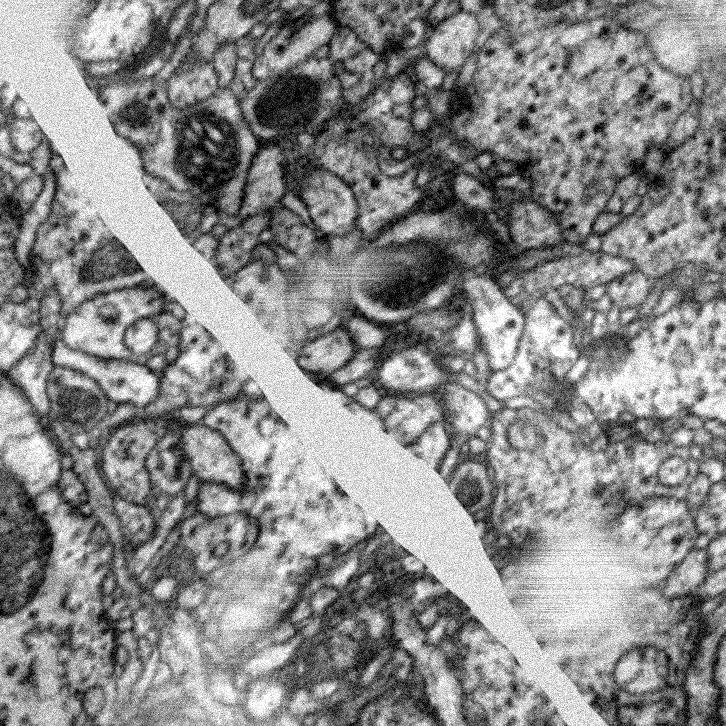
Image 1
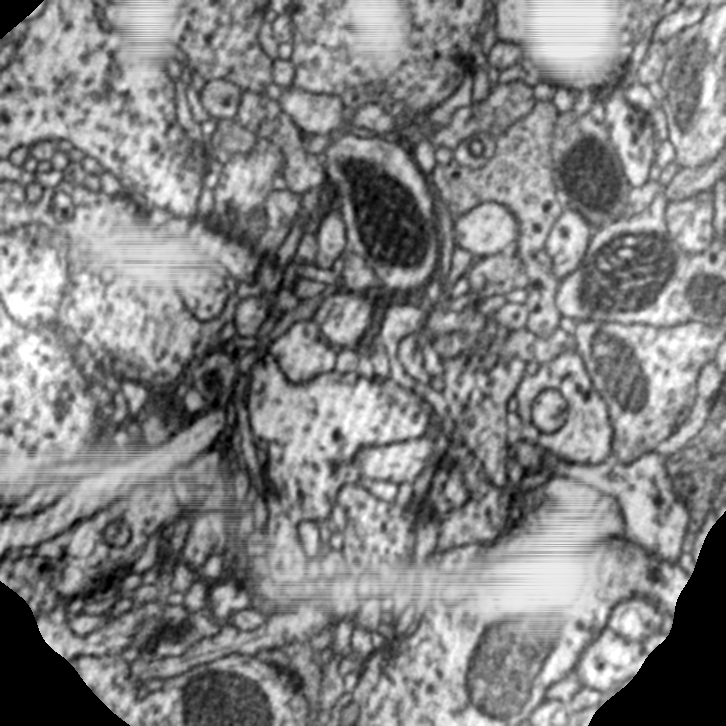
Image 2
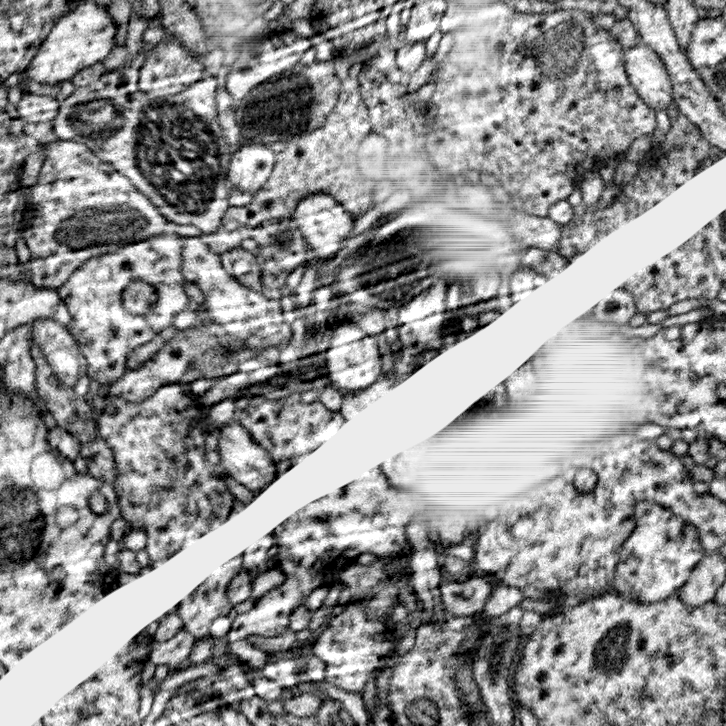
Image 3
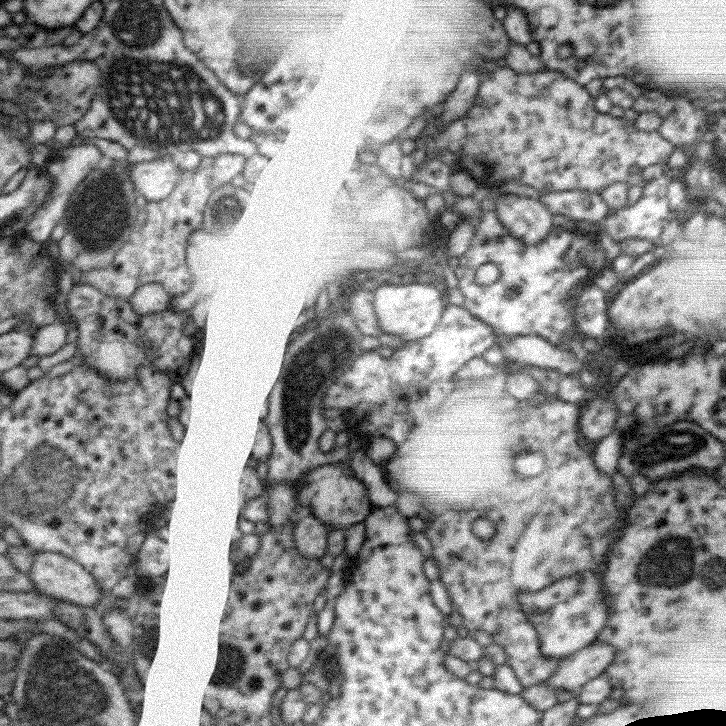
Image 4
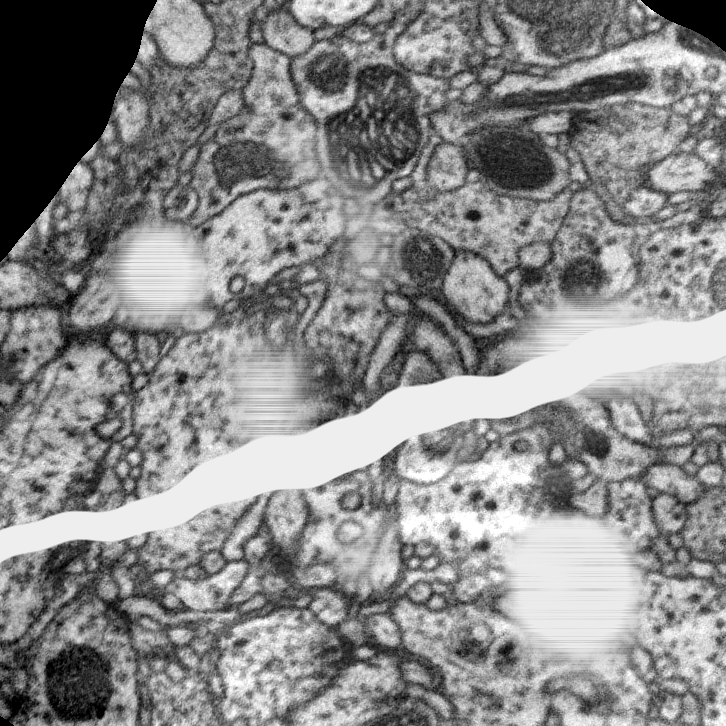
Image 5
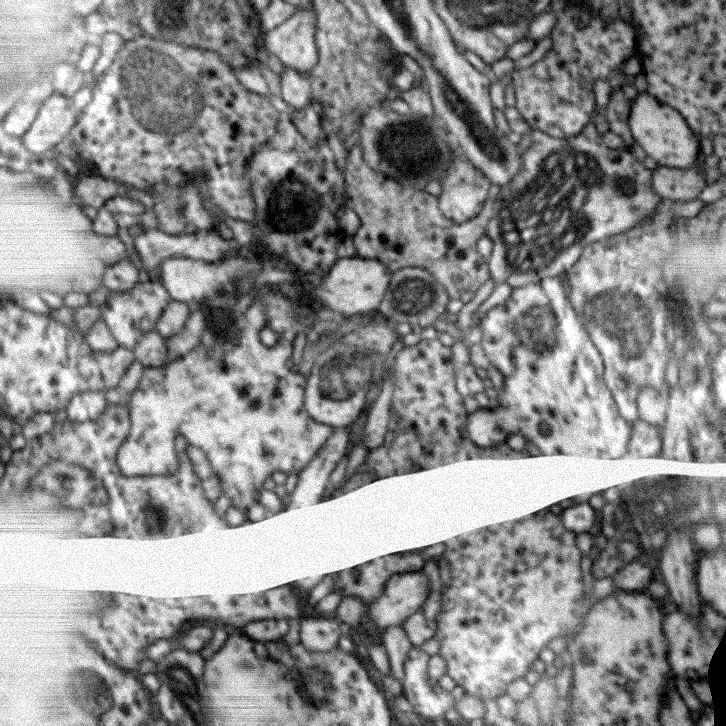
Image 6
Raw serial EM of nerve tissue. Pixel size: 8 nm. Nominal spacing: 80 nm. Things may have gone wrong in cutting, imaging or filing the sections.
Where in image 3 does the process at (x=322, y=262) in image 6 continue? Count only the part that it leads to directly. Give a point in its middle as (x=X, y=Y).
(x=406, y=127)

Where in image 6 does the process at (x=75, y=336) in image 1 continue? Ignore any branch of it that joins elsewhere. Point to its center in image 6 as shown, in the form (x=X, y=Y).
(x=552, y=372)

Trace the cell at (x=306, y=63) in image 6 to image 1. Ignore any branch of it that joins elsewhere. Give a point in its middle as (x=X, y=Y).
(x=452, y=42)

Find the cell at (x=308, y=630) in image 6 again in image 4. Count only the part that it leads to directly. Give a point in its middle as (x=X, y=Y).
(x=590, y=320)

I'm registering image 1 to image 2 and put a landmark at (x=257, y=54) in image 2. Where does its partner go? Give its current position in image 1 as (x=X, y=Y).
(x=627, y=224)

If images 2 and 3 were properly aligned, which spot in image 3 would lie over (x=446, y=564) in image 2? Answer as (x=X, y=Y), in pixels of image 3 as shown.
(x=124, y=487)

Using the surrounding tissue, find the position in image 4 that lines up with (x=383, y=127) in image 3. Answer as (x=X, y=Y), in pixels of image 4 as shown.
(x=121, y=311)

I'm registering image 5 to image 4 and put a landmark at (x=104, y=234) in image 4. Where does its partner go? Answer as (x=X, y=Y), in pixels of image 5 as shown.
(x=520, y=173)

